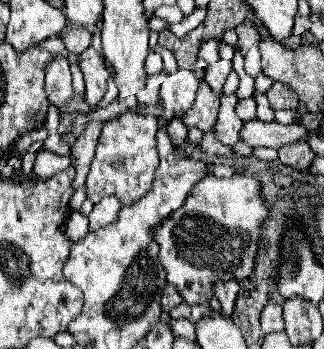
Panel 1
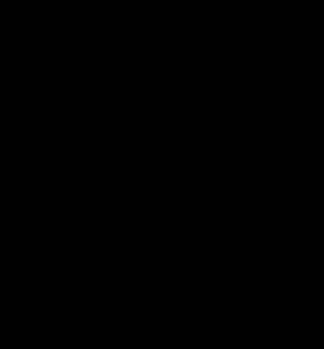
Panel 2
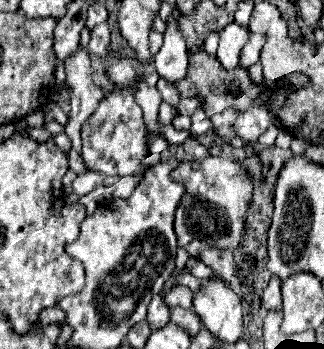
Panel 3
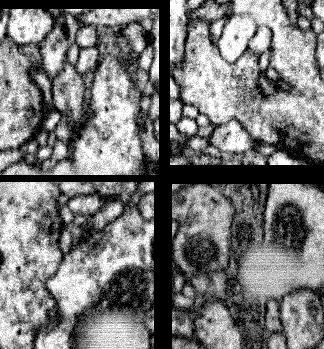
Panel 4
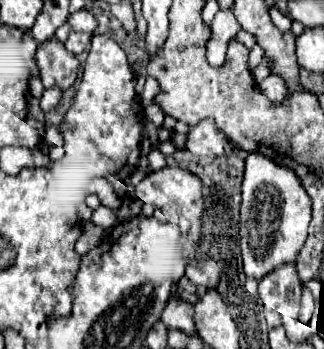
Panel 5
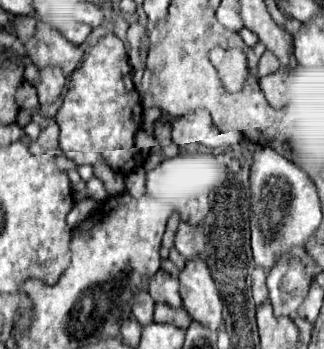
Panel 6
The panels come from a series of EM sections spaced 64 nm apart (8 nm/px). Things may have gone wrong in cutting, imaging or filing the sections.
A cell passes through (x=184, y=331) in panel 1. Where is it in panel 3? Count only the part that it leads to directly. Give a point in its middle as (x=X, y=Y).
(x=180, y=296)

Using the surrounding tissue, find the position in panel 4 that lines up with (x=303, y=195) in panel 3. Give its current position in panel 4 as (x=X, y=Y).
(x=297, y=220)

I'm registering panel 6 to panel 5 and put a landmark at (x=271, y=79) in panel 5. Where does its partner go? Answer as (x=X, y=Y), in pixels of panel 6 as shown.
(x=269, y=78)

